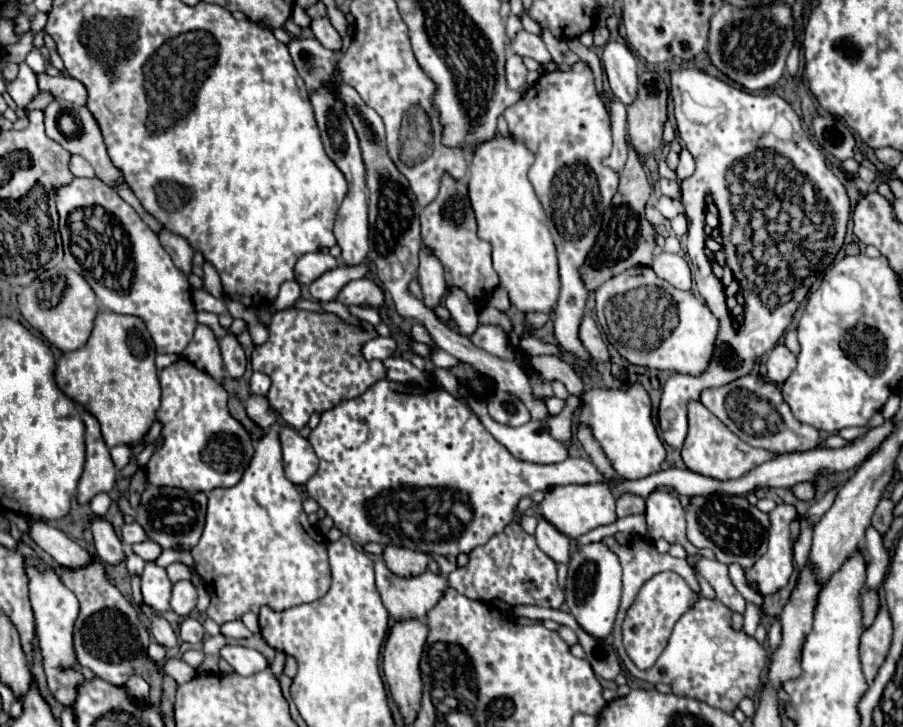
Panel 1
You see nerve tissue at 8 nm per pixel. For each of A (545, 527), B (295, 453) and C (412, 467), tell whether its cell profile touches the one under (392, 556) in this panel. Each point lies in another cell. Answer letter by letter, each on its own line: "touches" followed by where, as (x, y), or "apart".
A: apart
B: apart
C: touches (409, 548)

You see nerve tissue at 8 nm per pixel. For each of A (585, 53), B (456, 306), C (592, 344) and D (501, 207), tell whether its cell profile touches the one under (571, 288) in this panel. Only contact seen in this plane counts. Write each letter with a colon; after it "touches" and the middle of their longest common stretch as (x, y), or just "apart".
A: touches (593, 77)
B: apart
C: touches (581, 340)
D: touches (545, 215)

